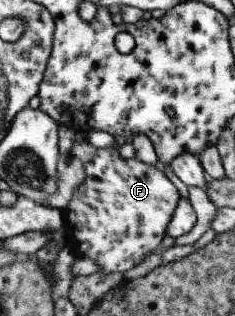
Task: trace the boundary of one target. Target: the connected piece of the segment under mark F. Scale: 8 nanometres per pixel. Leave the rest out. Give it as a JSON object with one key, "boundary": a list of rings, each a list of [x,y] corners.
{"boundary":[[[83,140],[73,142],[72,156],[81,159],[85,166],[83,182],[73,190],[73,194],[66,208],[60,208],[63,215],[63,230],[67,235],[65,246],[73,247],[77,258],[87,257],[101,265],[99,272],[125,272],[139,264],[149,256],[153,250],[161,245],[167,236],[167,225],[175,212],[180,200],[179,192],[173,182],[155,166],[130,159],[124,160],[119,155],[119,147],[96,148]]]}

